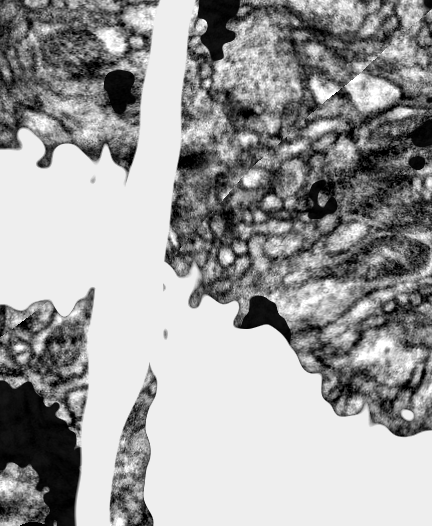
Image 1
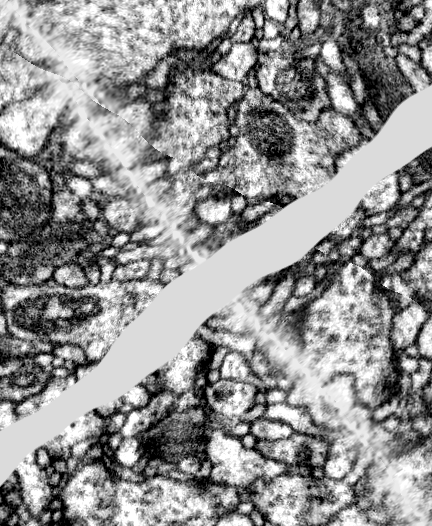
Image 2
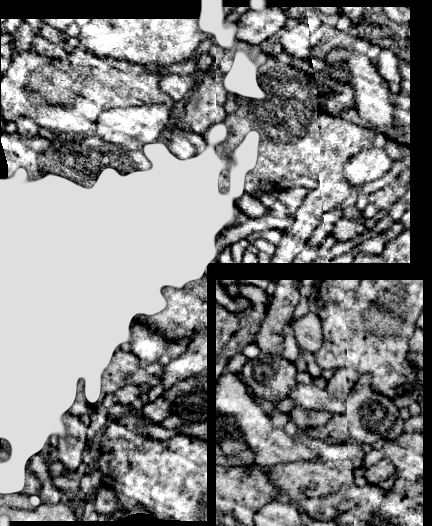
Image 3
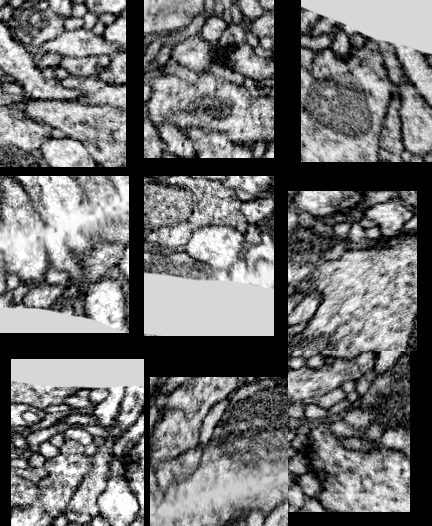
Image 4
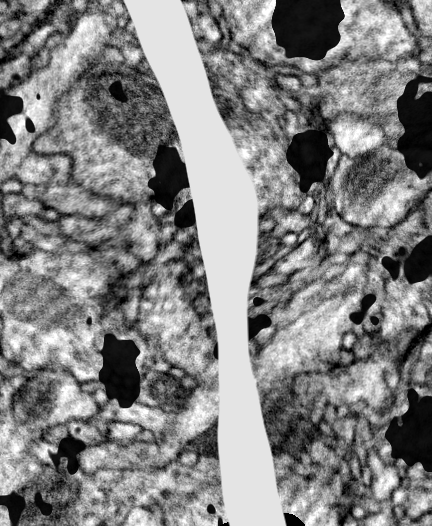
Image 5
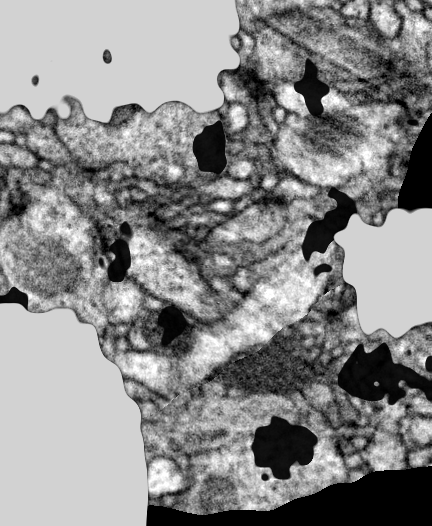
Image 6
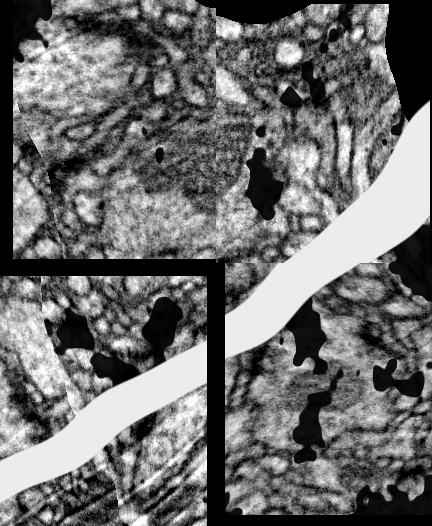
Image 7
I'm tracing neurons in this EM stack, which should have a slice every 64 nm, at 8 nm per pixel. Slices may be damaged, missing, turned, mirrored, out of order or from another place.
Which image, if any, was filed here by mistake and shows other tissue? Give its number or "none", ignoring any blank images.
none

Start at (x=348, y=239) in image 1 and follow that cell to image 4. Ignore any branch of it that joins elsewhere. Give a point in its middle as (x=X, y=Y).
(x=193, y=53)

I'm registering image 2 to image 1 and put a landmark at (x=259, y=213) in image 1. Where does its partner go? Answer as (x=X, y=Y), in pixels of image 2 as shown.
(x=157, y=238)

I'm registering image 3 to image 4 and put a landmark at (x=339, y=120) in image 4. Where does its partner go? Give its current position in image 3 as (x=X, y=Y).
(x=378, y=331)

